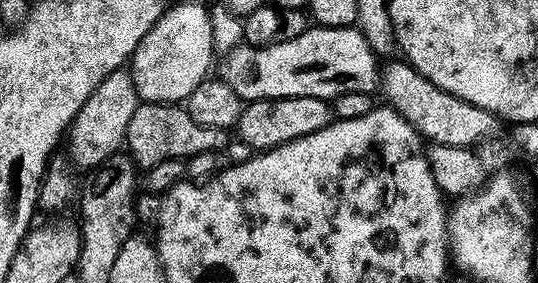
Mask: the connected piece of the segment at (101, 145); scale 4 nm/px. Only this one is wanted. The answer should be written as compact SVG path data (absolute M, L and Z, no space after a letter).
M125 68L112 71L112 75L108 75L108 79L104 79L100 87L96 87L96 91L88 95L84 107L80 107L70 124L68 141L70 137L71 163L78 169L93 171L109 157L115 156L126 144L128 123L132 123L132 115L139 104L140 98L129 72Z

